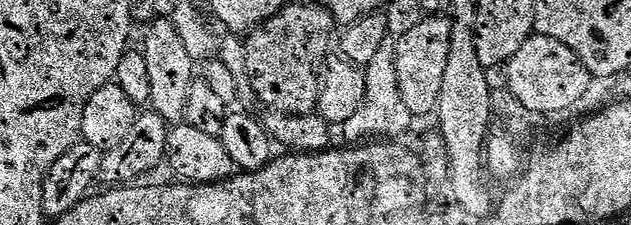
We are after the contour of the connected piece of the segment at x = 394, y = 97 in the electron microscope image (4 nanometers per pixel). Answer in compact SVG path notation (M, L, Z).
M386 43L381 47L374 61L366 68L364 77L365 102L362 111L351 116L344 123L346 146L360 146L382 139L401 139L408 136L414 130L412 111L414 108L404 93L401 76L399 77L396 69L393 68L392 44Z

